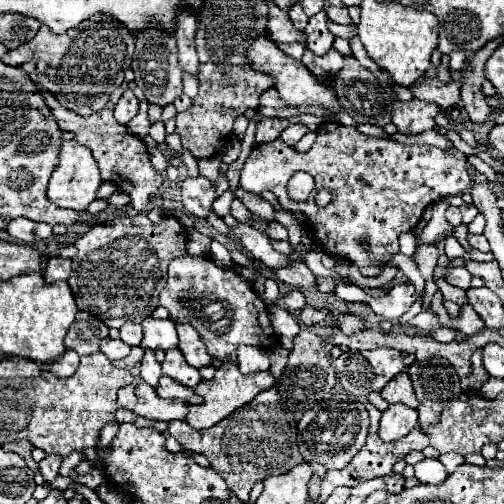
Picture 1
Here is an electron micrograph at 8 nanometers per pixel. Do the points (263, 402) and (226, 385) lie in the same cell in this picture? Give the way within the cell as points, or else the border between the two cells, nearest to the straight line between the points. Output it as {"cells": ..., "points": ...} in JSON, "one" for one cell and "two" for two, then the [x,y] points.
{"cells":"two","points":[[216,424],[222,421],[222,419],[226,419],[228,415],[235,413],[242,405],[247,405],[258,393],[275,386]]}

